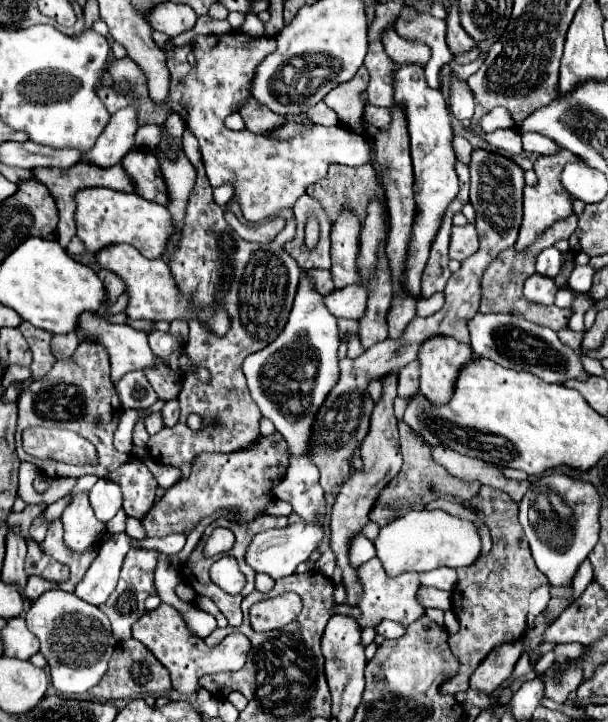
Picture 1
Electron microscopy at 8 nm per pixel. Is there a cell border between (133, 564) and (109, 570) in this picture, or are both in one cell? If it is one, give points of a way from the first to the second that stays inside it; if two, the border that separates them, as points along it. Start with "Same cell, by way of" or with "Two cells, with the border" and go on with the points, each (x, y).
Two cells, with the border (99, 607), (117, 587), (123, 560), (127, 552), (133, 549)

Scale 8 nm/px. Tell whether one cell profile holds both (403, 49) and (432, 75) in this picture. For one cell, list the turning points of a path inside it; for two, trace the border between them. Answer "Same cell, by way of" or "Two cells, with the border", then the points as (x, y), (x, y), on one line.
Two cells, with the border (396, 31), (402, 37), (407, 38), (407, 40), (422, 42), (429, 46), (432, 56), (424, 69)

